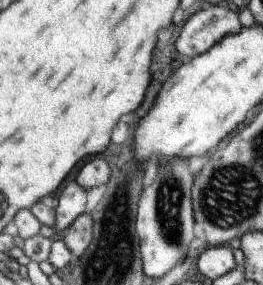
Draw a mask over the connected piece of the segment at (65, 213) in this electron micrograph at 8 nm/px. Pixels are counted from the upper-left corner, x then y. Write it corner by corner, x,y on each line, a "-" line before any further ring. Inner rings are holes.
71,178
57,199
59,204
56,208
54,231
60,233
63,230
67,231
71,227
71,222
84,212
86,191
83,191

